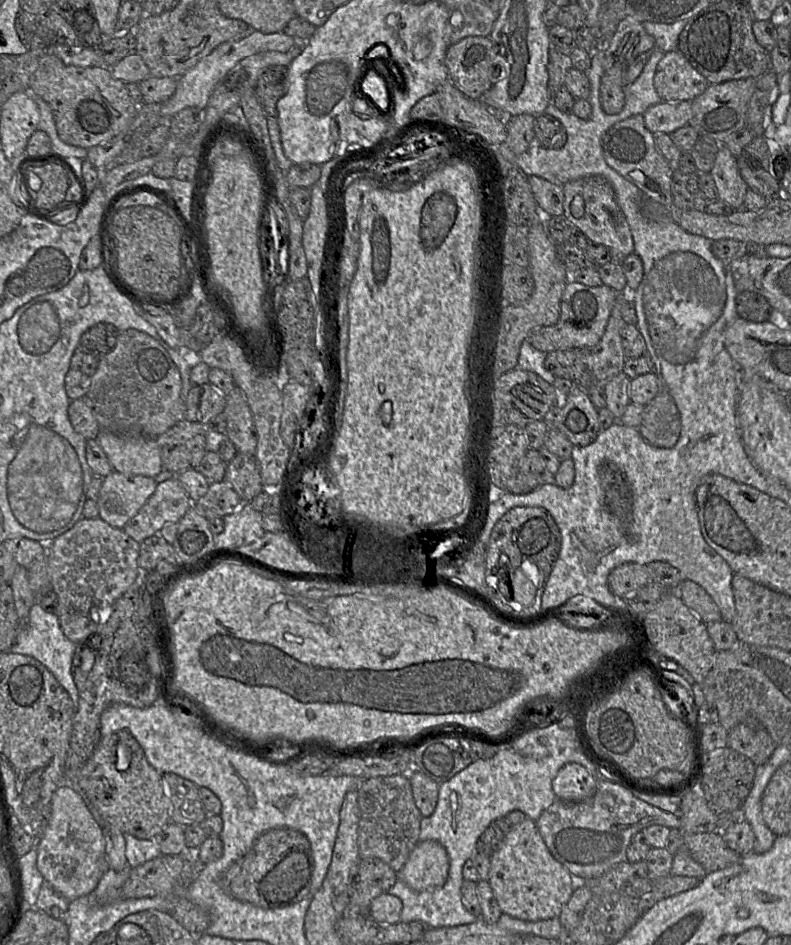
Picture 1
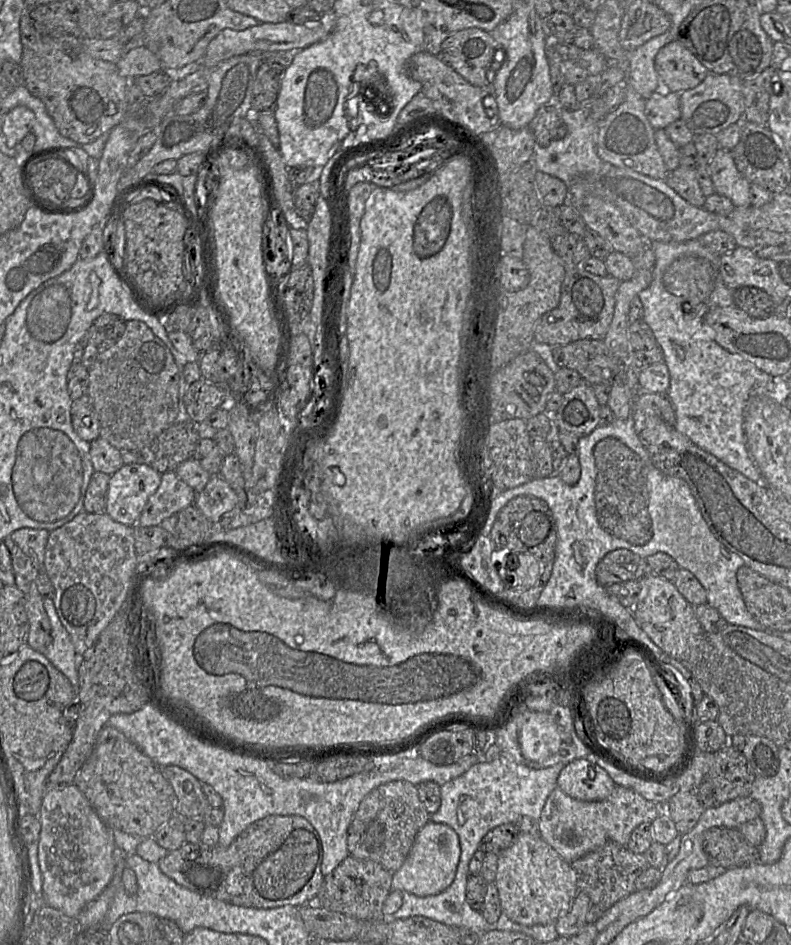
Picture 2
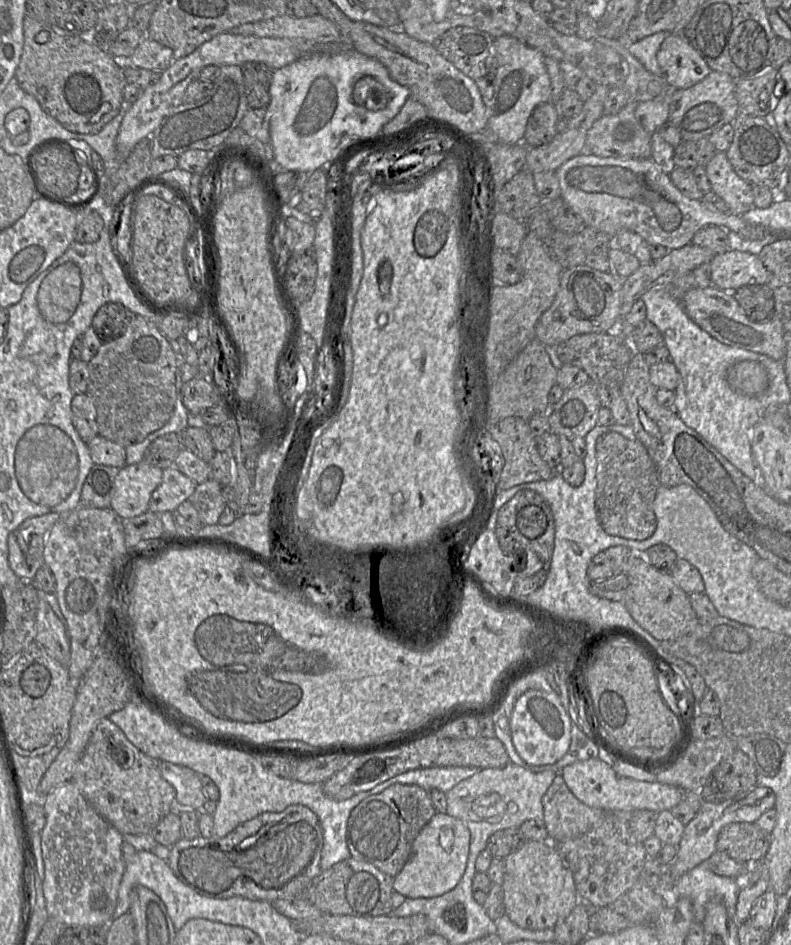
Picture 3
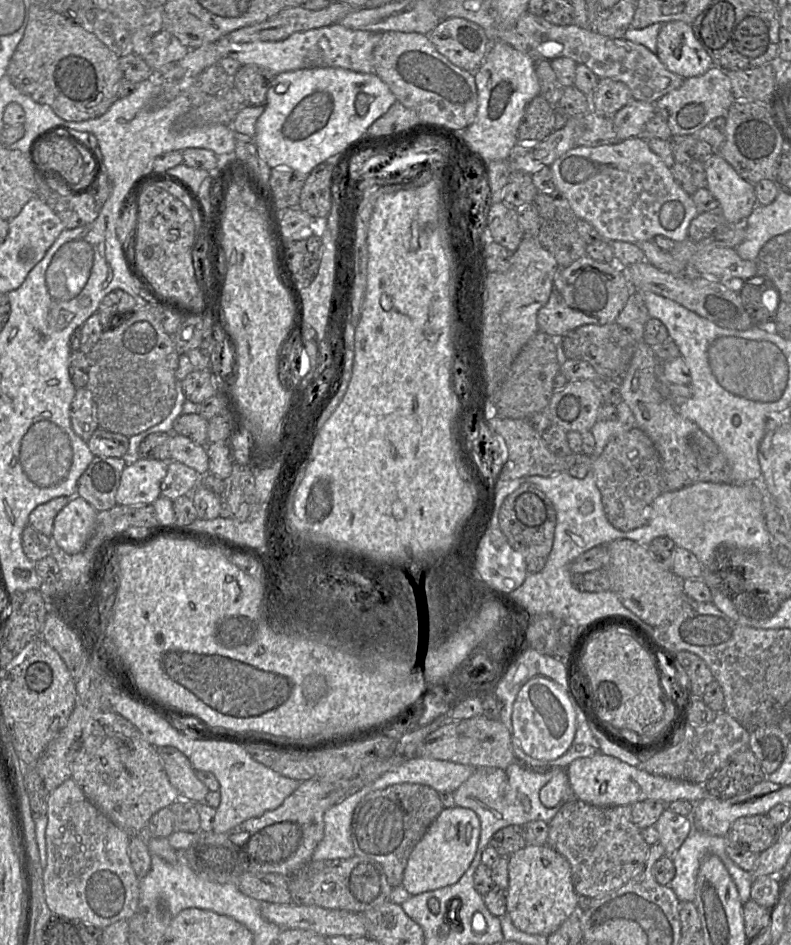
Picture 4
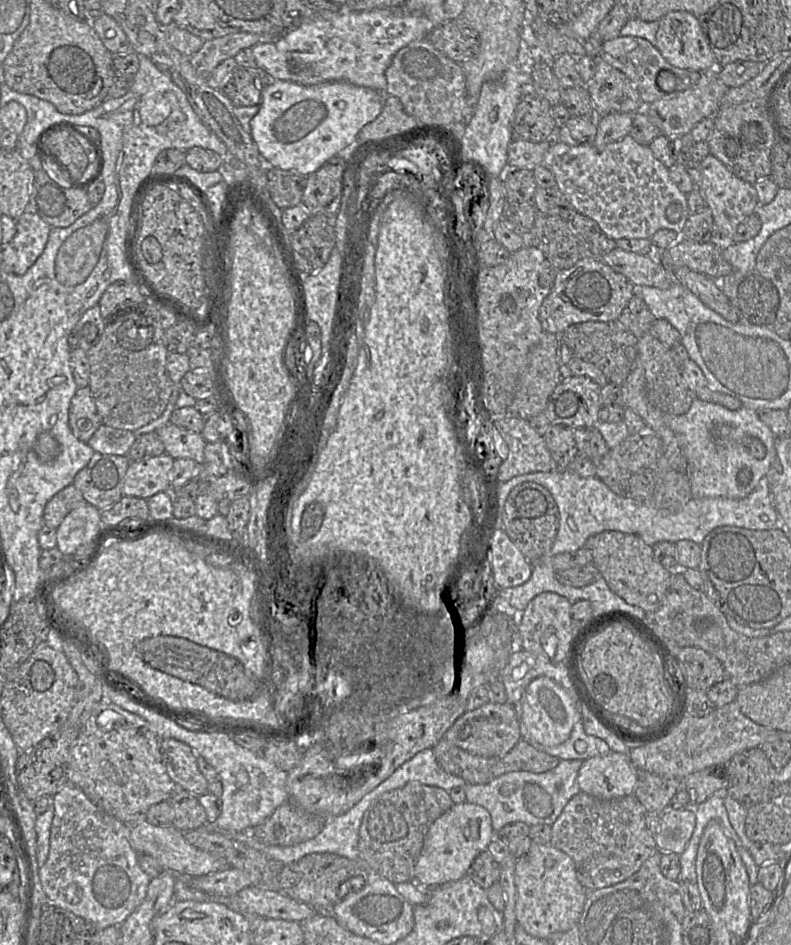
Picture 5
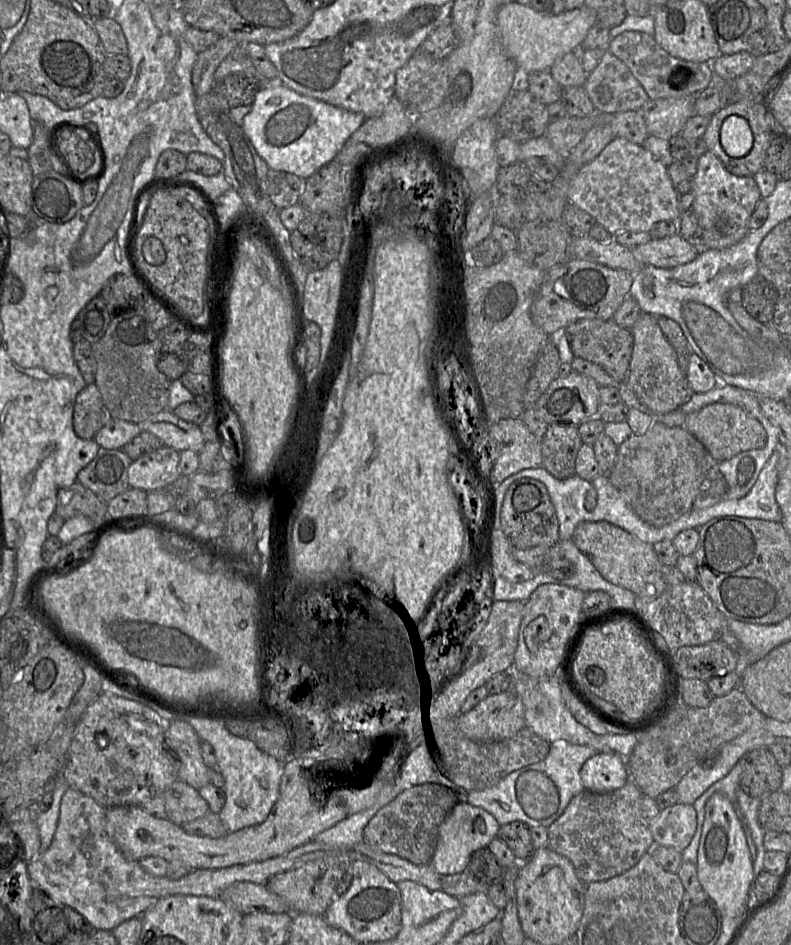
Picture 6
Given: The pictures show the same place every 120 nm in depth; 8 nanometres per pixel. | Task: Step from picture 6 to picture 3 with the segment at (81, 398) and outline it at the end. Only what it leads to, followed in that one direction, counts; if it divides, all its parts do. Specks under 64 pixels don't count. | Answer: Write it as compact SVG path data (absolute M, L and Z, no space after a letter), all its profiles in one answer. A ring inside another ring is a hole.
M88 394L74 395L71 402L72 423L87 444L98 434L96 408Z

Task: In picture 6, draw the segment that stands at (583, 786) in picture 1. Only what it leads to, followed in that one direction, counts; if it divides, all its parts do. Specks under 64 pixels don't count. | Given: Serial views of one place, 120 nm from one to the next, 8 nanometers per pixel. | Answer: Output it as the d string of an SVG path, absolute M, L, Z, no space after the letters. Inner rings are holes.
M600 752L586 760L580 777L585 790L598 793L617 790L630 780L626 759L614 752Z

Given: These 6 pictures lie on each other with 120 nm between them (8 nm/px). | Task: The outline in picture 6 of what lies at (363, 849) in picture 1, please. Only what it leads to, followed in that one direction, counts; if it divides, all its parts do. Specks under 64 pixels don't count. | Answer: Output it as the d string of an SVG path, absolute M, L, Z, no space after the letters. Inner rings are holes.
M418 785L404 790L371 818L363 830L364 841L415 865L428 864L437 845L439 827L456 804L454 790L449 787Z

